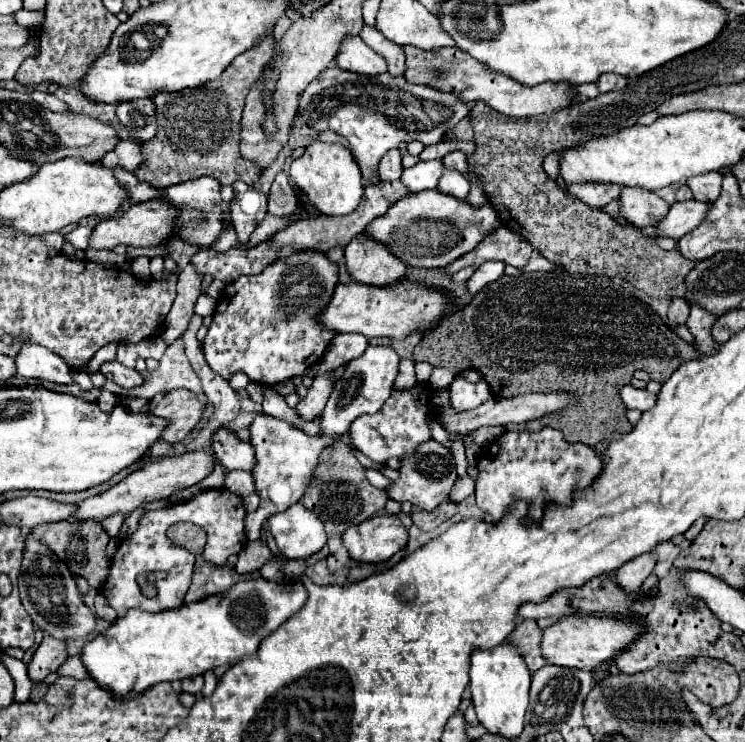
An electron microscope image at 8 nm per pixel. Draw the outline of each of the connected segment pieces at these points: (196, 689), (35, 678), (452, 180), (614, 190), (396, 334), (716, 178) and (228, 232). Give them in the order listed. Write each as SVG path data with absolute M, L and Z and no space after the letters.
M195 676L195 678L185 678L185 680L181 680L181 688L183 688L183 692L199 694L201 688L203 688L203 676Z
M45 636L43 642L39 644L39 648L35 650L31 662L27 664L27 672L29 672L31 682L35 682L35 684L43 682L49 674L49 668L59 668L65 660L67 660L65 642L55 640L51 636Z
M445 168L443 176L441 176L441 180L439 180L437 190L443 192L443 194L447 194L447 196L453 196L453 198L465 200L467 194L469 194L469 180L467 180L461 172Z
M571 184L567 186L569 192L573 196L577 196L581 202L585 202L587 206L593 206L593 208L603 208L605 204L609 204L611 200L615 200L619 194L621 194L621 186L613 186L613 184Z
M407 280L389 286L389 288L377 288L377 286L367 286L367 284L337 284L333 296L329 298L329 304L323 308L323 312L317 316L317 324L333 330L333 332L359 332L367 338L405 338L409 332L413 332L415 328L427 328L445 308L447 308L449 300L445 300L445 296L437 290L429 290L425 286L419 284L409 284Z
M707 172L701 176L687 178L687 186L691 188L695 200L713 202L721 194L721 172Z
M227 224L227 228L221 232L221 238L217 238L219 242L215 242L211 248L219 250L219 252L225 252L229 248L233 248L237 244L237 238L235 238L235 228L231 224Z

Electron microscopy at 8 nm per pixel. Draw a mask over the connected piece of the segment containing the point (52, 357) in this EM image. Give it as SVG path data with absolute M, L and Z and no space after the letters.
M21 344L15 356L17 374L27 380L45 380L55 384L71 384L71 368L57 354L39 344Z

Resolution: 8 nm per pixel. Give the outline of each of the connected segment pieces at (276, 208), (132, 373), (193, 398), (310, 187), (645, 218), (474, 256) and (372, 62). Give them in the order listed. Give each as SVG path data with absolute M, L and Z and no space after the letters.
M279 172L269 192L269 214L285 216L285 214L293 214L295 210L297 210L295 188L291 186L287 174Z
M105 362L101 366L101 372L107 376L107 378L113 378L115 384L123 386L123 388L135 388L135 386L141 386L143 384L143 378L137 370L131 370L119 362Z
M171 390L159 398L157 408L151 410L151 414L169 420L169 426L163 432L161 440L171 444L181 442L187 434L191 434L193 428L201 422L203 412L205 404L197 394L191 394L191 390Z
M313 142L305 148L305 154L291 162L291 180L295 188L307 196L309 204L327 216L345 216L355 212L363 196L363 180L353 154L341 144Z
M625 188L619 198L619 218L637 226L655 226L669 210L669 204L643 188Z
M499 226L495 232L486 236L479 244L477 250L467 252L467 256L457 258L447 268L443 268L445 274L455 274L465 266L481 266L487 260L501 260L511 266L525 268L531 258L531 244L517 236L515 232L509 232L505 226Z
M361 36L355 38L343 38L339 54L335 56L335 64L341 70L357 72L357 74L381 74L387 72L387 64L383 56L379 56L375 50L371 50Z

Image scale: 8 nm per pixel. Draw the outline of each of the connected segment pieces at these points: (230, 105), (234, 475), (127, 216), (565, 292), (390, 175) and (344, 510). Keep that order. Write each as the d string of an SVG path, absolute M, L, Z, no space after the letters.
M267 36L259 46L239 54L235 62L231 62L231 66L221 74L221 78L213 82L205 82L191 90L183 90L179 94L167 94L167 92L155 94L153 104L157 110L157 134L155 138L143 144L143 166L135 170L135 176L155 188L167 188L171 184L195 180L205 174L217 178L221 184L233 184L235 180L243 180L249 186L257 184L263 170L259 170L259 166L247 162L247 158L239 154L239 122L241 122L241 112L245 106L249 84L253 84L259 78L263 66L271 60L271 50L273 50L273 38Z
M241 470L229 472L227 478L225 478L225 488L235 492L235 494L239 494L241 498L247 498L247 496L255 494L253 474L251 472L241 472Z
M147 200L141 204L131 206L129 210L125 210L119 218L107 218L101 220L89 238L89 246L93 250L113 250L117 244L127 244L127 246L159 246L163 240L171 238L173 232L173 218L175 218L175 210L165 204L165 202L157 202L157 200Z
M567 270L503 276L487 284L467 306L445 318L433 332L425 334L413 350L413 360L447 368L453 374L475 368L499 398L513 398L523 392L577 392L579 402L551 414L549 426L559 428L567 442L597 446L631 430L625 418L627 408L619 402L619 390L629 384L635 370L647 370L653 380L663 384L683 362L699 358L699 352L671 332L659 314L635 292L639 290L625 280L617 282L605 276L571 274Z
M389 150L381 164L379 164L379 176L383 180L399 180L401 178L401 172L403 172L403 166L401 166L401 152L399 150Z
M335 442L329 448L323 450L319 456L319 466L313 474L311 484L307 486L301 504L313 510L319 520L325 524L327 532L327 546L329 546L329 556L327 556L327 568L329 572L341 572L349 566L349 554L341 544L341 532L347 530L353 524L359 524L373 514L381 512L387 504L387 490L375 488L367 476L365 476L365 466L355 458L355 448L345 444L345 442Z

